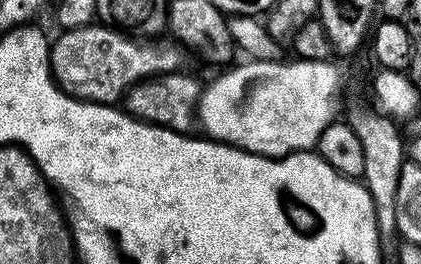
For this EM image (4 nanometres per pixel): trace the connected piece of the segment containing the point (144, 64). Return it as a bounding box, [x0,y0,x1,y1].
[50,22,183,105]

